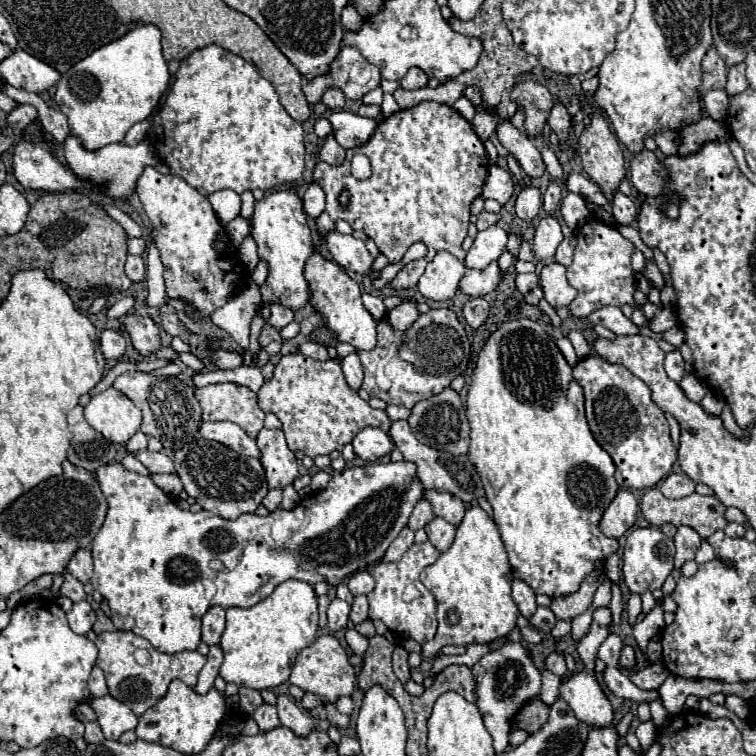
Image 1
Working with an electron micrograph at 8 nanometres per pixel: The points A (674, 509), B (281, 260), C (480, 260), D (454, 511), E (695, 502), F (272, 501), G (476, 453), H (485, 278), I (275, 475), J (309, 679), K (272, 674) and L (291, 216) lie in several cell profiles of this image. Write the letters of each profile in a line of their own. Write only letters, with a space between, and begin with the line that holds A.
A E
B L
C
D
F
G
H
I
J
K

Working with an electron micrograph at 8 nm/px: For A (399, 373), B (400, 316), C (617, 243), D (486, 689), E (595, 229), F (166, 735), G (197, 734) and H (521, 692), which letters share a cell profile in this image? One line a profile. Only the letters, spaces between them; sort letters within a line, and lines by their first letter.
A
B
C E
D H
F G

